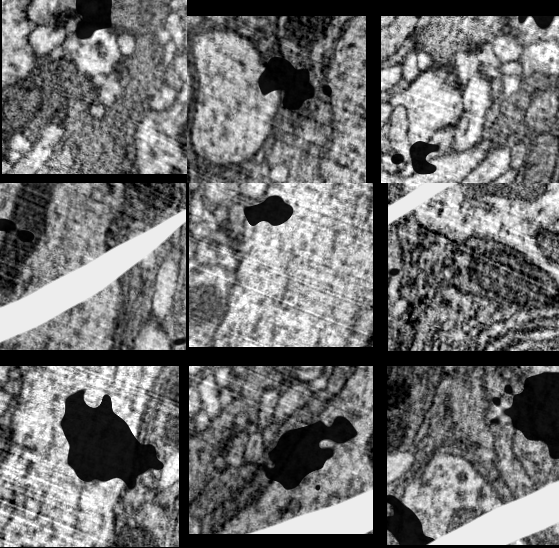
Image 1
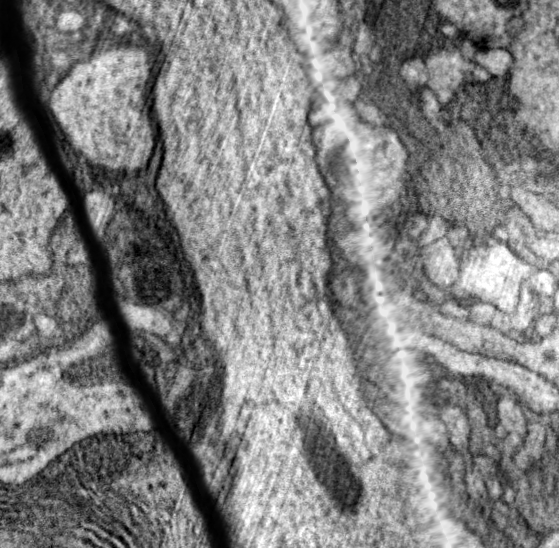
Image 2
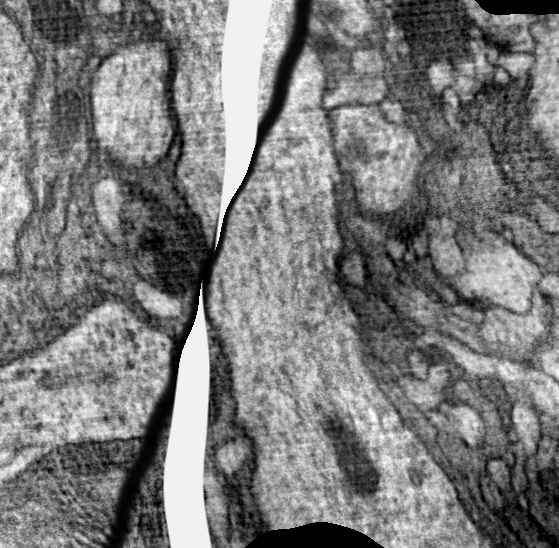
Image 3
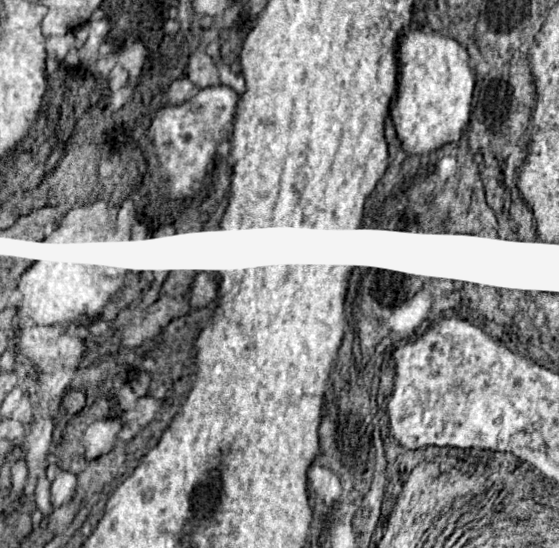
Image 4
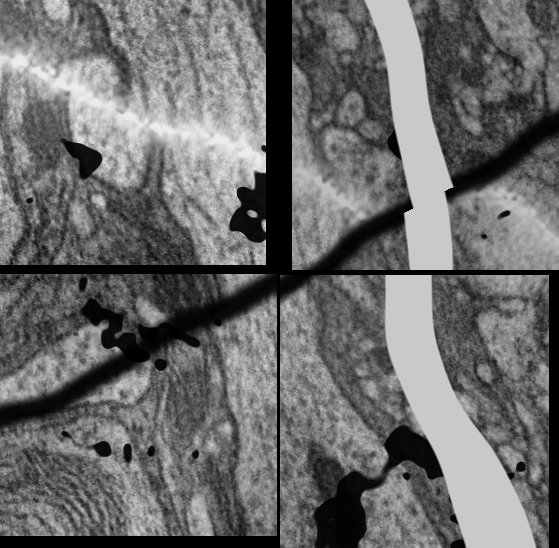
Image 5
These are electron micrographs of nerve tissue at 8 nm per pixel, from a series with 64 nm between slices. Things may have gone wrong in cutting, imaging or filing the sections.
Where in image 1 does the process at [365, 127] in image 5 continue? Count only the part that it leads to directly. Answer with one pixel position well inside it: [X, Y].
[165, 97]

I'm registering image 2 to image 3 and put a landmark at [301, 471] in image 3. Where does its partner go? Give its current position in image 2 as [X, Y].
[277, 488]

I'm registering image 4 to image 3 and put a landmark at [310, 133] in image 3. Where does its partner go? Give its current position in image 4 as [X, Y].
[255, 117]

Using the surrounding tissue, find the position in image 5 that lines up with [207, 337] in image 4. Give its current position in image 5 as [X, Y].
[312, 306]

